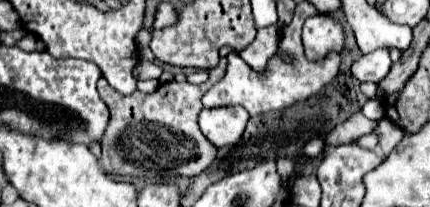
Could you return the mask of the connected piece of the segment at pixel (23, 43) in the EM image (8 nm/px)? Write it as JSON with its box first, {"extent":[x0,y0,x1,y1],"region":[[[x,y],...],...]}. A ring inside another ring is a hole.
{"extent":[16,33,46,51],"region":[[[34,33],[24,35],[16,45],[18,45],[20,49],[24,49],[24,51],[42,51],[42,49],[46,47],[44,41],[42,41],[38,35],[34,35]]]}

